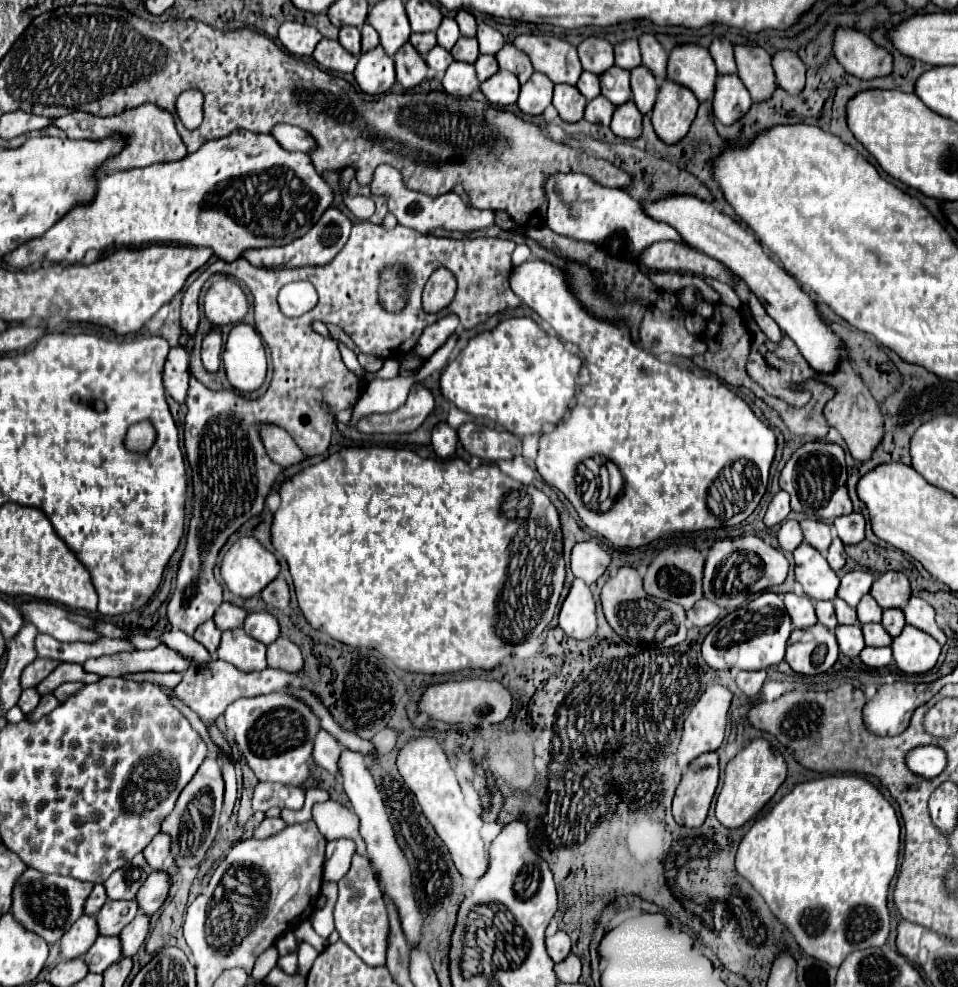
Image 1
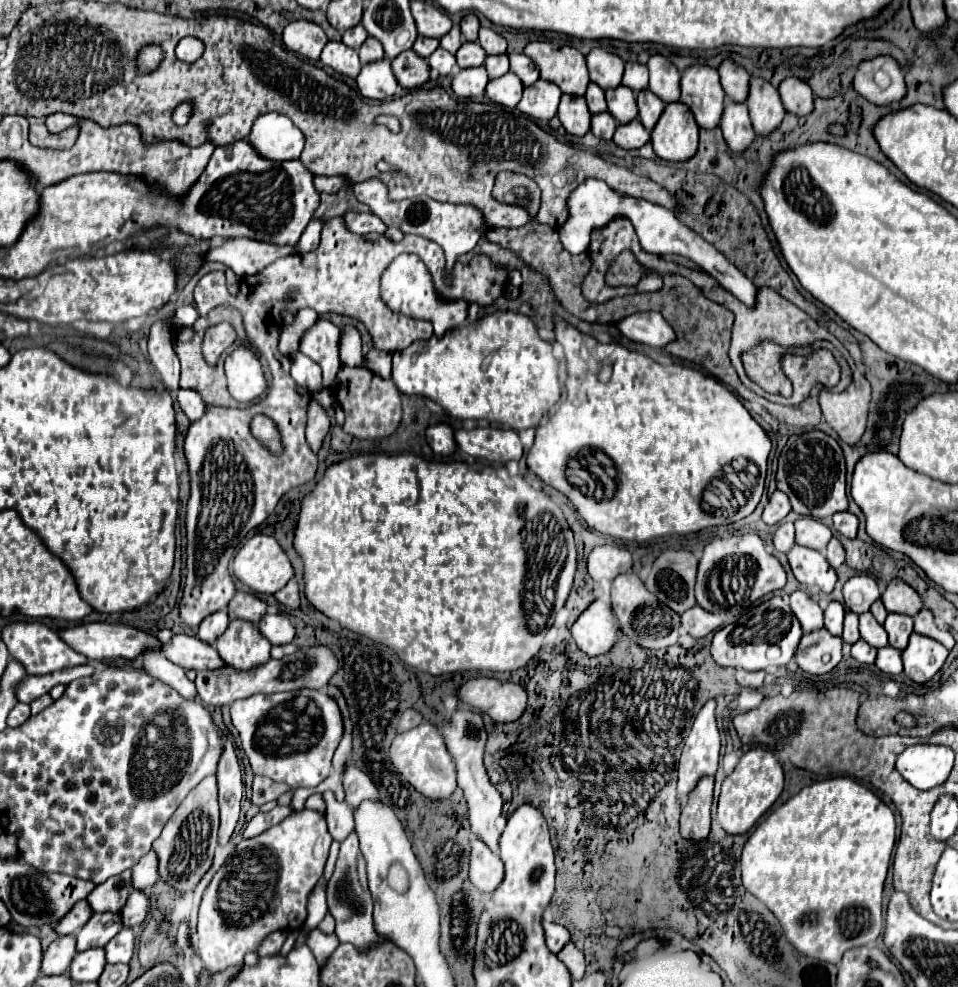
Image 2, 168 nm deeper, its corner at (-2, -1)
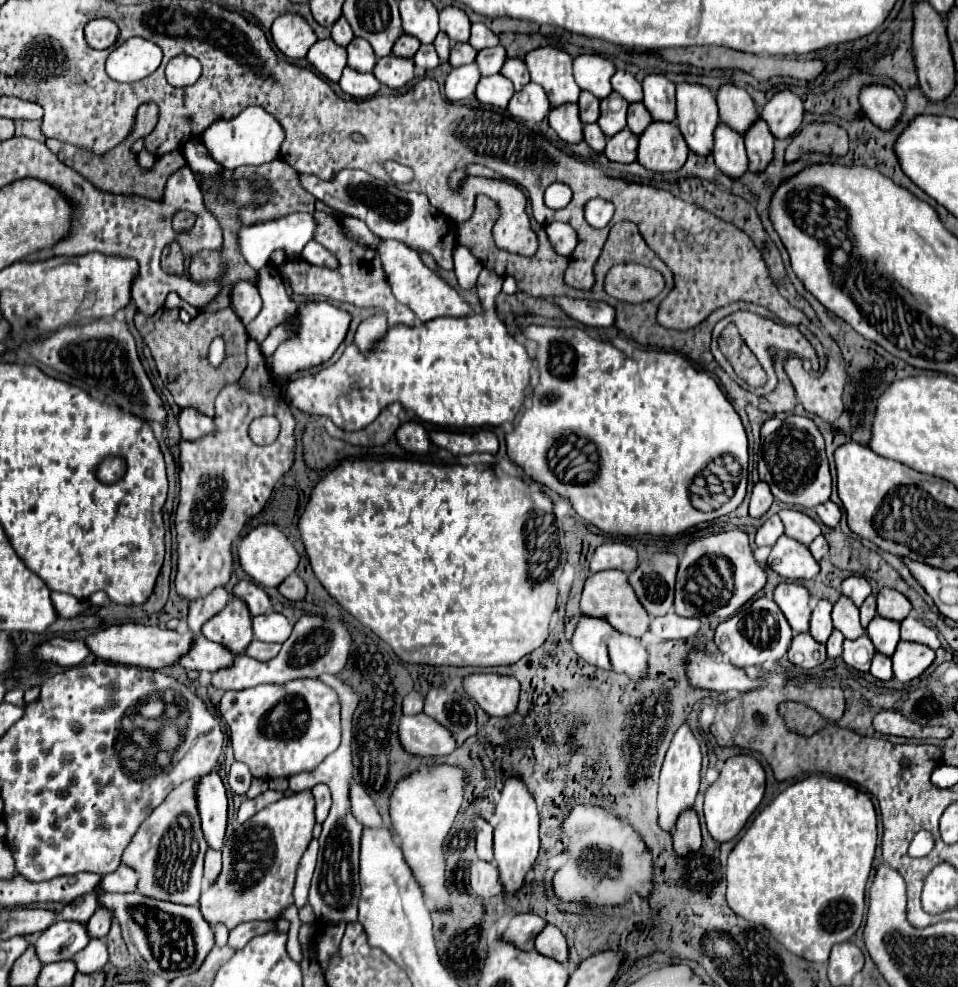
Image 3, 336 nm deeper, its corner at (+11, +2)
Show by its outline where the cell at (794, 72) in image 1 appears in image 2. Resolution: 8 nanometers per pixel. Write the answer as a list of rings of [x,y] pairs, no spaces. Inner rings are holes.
[[[786,78],[780,88],[780,98],[788,114],[808,116],[814,110],[814,94],[806,82],[800,78]]]

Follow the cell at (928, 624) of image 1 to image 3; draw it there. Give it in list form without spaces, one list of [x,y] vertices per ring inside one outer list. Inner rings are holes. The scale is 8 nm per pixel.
[[[911,615],[901,621],[901,639],[915,641],[915,643],[923,643],[923,645],[927,645],[927,647],[931,647],[935,651],[941,645],[937,633],[931,627],[927,627],[921,621],[917,621],[915,617],[911,617]]]

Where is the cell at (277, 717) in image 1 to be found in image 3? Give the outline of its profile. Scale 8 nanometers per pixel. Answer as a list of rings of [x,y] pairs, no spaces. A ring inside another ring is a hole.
[[[319,679],[227,691],[219,711],[229,725],[235,759],[245,763],[257,779],[289,779],[313,771],[341,743],[337,693]]]

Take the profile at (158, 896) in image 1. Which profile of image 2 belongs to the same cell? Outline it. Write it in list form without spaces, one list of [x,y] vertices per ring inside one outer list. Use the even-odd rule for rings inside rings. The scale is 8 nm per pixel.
[[[134,890],[128,898],[128,902],[122,908],[122,926],[124,928],[132,928],[138,922],[144,922],[146,918],[146,908],[148,908],[148,898],[144,892]]]

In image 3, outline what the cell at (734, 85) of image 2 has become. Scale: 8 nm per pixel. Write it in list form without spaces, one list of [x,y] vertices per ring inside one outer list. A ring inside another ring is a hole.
[[[725,83],[719,87],[715,97],[717,97],[721,121],[739,133],[745,133],[759,115],[753,99],[743,87]]]

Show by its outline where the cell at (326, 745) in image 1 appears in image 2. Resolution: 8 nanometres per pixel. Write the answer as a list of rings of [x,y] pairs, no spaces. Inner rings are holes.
[[[346,766],[342,782],[344,782],[344,790],[346,790],[346,802],[352,808],[358,808],[364,800],[380,802],[374,782],[362,770],[358,770],[354,766]]]

